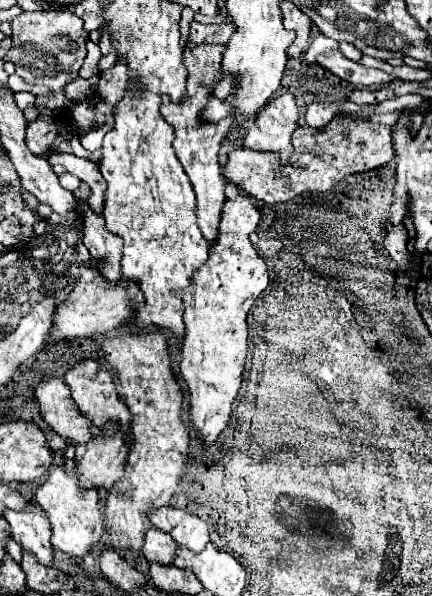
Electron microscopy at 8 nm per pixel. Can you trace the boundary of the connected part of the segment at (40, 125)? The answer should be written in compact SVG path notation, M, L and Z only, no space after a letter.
M39 116L35 122L27 126L27 148L31 150L31 154L45 156L51 150L55 138L57 126L51 116Z

